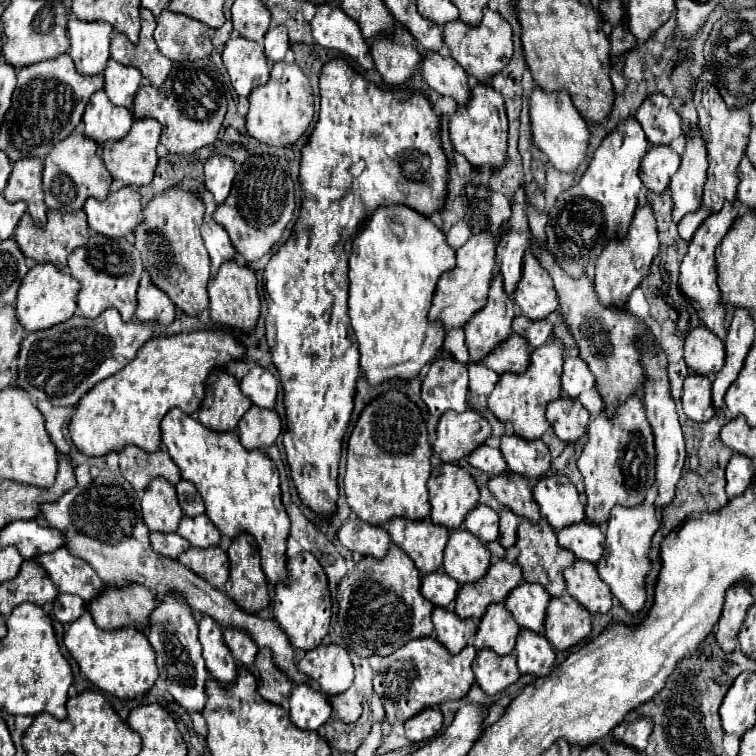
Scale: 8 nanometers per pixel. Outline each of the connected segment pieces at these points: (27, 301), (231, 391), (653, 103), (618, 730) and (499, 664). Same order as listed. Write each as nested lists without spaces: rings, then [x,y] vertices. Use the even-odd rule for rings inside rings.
[[[46,262],[46,266],[34,266],[22,278],[22,286],[18,288],[16,318],[26,332],[52,328],[60,322],[66,322],[68,318],[72,318],[72,314],[76,310],[78,290],[80,290],[80,282],[74,280],[68,272],[64,274],[62,270],[50,266],[50,262]]]
[[[212,370],[206,386],[206,398],[198,410],[198,420],[206,428],[216,432],[234,430],[238,420],[252,406],[250,398],[242,394],[238,382],[240,380],[230,376],[226,370]]]
[[[650,94],[636,110],[634,118],[640,122],[650,144],[670,144],[674,138],[682,136],[680,118],[670,98],[664,94]]]
[[[642,716],[634,722],[622,722],[612,730],[612,736],[640,752],[644,752],[646,744],[648,744],[648,736],[652,734],[652,720]]]
[[[480,650],[472,662],[472,670],[476,674],[478,686],[490,696],[502,692],[520,678],[514,654],[498,656],[492,650]]]

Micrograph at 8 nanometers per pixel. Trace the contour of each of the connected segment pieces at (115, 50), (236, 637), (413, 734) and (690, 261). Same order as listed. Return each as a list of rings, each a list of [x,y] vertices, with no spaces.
[[[142,8],[140,22],[142,22],[140,42],[132,44],[126,38],[126,34],[118,34],[116,38],[112,38],[110,58],[122,62],[124,66],[136,66],[152,86],[162,86],[162,82],[168,78],[172,70],[172,62],[158,50],[154,42],[154,28],[156,28],[154,14]]]
[[[228,626],[224,630],[224,642],[228,644],[228,648],[234,654],[234,658],[238,660],[238,664],[242,664],[242,666],[254,664],[254,656],[258,652],[258,646],[256,646],[256,642],[252,642],[252,638],[244,630]]]
[[[426,708],[426,710],[418,712],[414,718],[404,722],[406,738],[410,742],[430,740],[438,734],[440,728],[442,728],[442,712],[436,708]]]
[[[726,202],[726,206],[722,206],[720,212],[712,214],[710,218],[706,218],[702,222],[702,226],[696,230],[694,238],[690,240],[688,244],[688,252],[682,260],[682,266],[680,266],[680,290],[686,294],[688,300],[694,300],[696,304],[696,310],[698,310],[698,316],[700,320],[704,322],[706,328],[710,328],[716,336],[724,338],[724,318],[726,318],[726,310],[720,306],[720,292],[718,292],[718,270],[716,270],[716,246],[720,244],[720,240],[726,236],[726,232],[730,230],[730,226],[736,222],[738,218],[738,210],[734,208],[734,204]]]

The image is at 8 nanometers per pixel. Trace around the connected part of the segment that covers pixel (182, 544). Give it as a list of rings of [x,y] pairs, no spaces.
[[[152,532],[150,542],[152,542],[152,548],[158,554],[164,554],[164,556],[170,556],[170,558],[178,558],[182,552],[186,552],[190,548],[190,542],[186,542],[180,534],[174,534],[174,532],[172,534]]]

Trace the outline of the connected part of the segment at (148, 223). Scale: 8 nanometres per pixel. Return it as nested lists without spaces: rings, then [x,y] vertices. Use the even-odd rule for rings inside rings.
[[[172,186],[156,194],[142,208],[142,222],[134,228],[134,246],[142,256],[144,270],[150,274],[150,280],[164,290],[170,300],[188,316],[198,316],[208,308],[210,260],[200,236],[202,218],[202,198],[198,198],[194,192],[182,190],[182,186]]]

